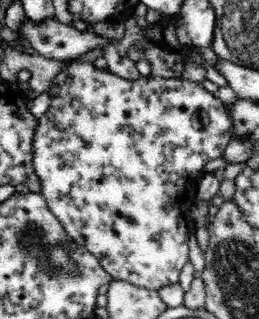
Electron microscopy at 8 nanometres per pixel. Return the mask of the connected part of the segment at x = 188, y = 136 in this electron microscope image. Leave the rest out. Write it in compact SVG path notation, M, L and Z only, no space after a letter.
M77 57L68 59L68 65L56 75L50 89L46 91L51 97L50 109L39 119L34 139L34 161L35 174L40 179L40 194L46 198L46 204L58 220L64 226L70 238L74 239L84 249L88 249L104 266L104 270L112 276L112 280L124 280L140 288L148 290L160 290L162 287L179 283L179 277L184 273L184 264L189 260L188 246L191 220L185 215L189 211L186 207L186 193L196 190L196 184L204 175L204 169L208 161L218 159L231 143L234 126L230 120L230 114L226 110L224 102L217 94L208 92L201 83L188 81L184 78L162 79L161 77L141 76L140 79L126 80L119 75L96 69L93 63L82 61Z

